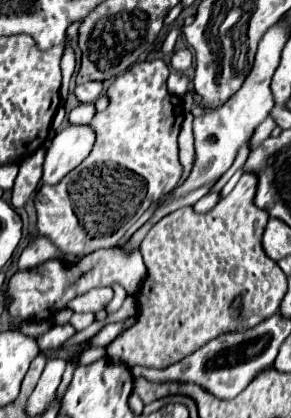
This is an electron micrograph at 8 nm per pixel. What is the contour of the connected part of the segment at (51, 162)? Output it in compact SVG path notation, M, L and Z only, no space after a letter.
M66 125L46 151L42 185L60 183L72 169L76 169L92 149L92 129L88 125Z

